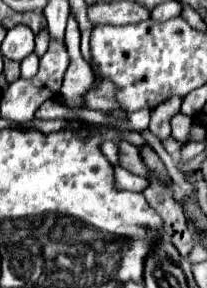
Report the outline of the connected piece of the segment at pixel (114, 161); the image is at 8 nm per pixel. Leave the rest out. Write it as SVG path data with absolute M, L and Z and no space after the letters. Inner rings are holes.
M104 141L100 149L112 165L119 165L118 147L115 141Z

